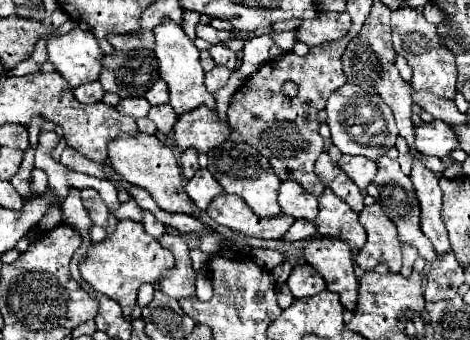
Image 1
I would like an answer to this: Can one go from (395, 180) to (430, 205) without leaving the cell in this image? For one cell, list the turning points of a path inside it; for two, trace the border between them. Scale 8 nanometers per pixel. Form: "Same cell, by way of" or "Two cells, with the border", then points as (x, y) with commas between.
Two cells, with the border (409, 177), (413, 182), (418, 206), (420, 207), (421, 231), (430, 239), (434, 250), (438, 254)

